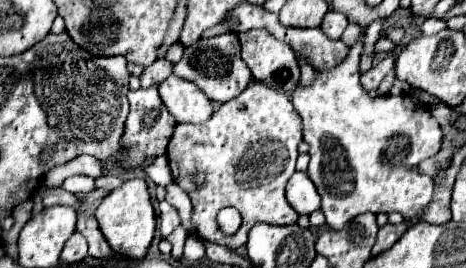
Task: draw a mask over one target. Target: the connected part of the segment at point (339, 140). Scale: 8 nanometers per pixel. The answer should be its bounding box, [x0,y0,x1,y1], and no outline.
[292,45,442,231]

